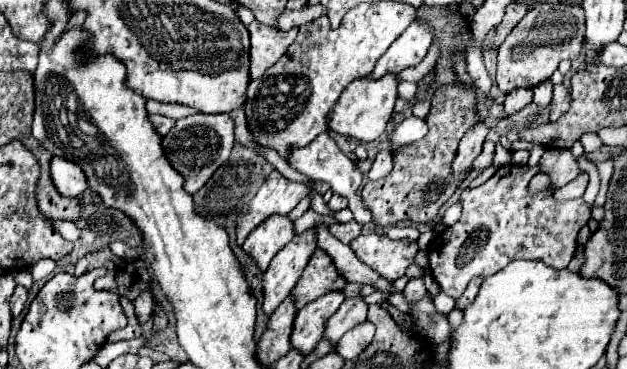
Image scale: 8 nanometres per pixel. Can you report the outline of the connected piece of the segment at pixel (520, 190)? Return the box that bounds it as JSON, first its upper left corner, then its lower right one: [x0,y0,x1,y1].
[428,165,592,299]

